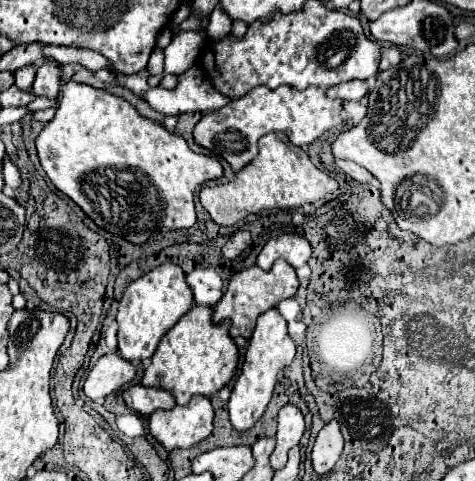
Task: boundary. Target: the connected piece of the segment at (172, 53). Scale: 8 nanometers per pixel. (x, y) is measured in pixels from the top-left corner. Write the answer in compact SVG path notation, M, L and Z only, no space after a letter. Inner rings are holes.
M173 24L171 28L173 40L171 44L163 50L165 56L164 72L161 76L151 75L149 84L151 86L159 85L161 79L167 74L183 74L185 70L189 70L195 64L195 58L199 56L203 44L205 44L205 34L199 32L185 32L179 30L179 24Z

